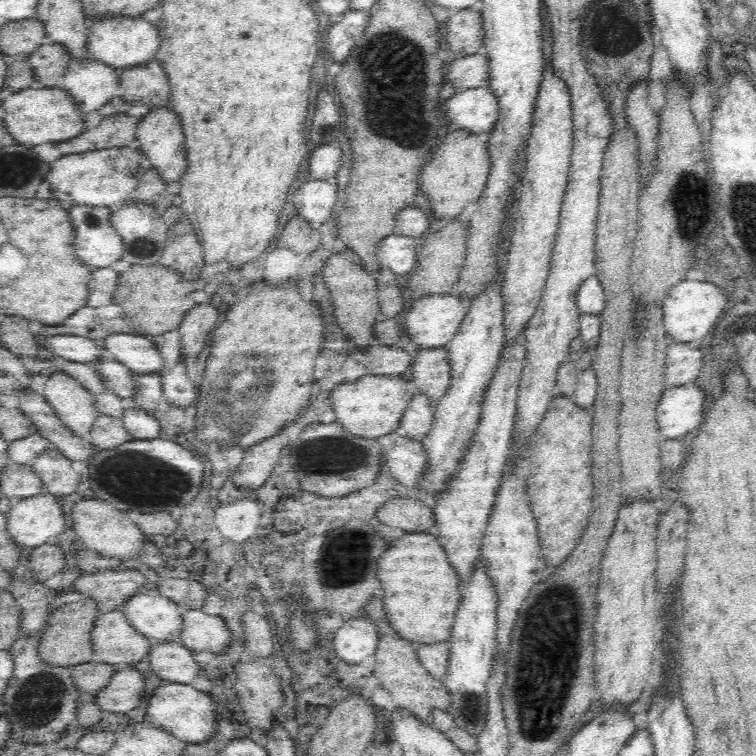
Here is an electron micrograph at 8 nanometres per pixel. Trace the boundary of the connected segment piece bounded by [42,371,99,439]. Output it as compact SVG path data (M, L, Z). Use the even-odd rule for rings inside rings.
M60 371L45 382L43 389L42 396L60 424L63 424L72 436L86 439L99 415L94 407L95 396Z

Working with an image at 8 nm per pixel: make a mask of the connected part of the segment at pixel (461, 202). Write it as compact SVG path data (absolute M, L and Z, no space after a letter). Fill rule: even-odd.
M462 130L448 134L444 142L434 148L432 160L422 168L422 176L419 176L419 190L424 192L430 204L425 208L429 217L434 217L438 222L458 218L466 206L482 196L489 168L489 148L486 142L479 142L476 136Z

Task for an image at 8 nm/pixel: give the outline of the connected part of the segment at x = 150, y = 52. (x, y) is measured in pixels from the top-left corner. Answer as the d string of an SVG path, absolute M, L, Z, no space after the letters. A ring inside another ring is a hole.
M116 16L106 18L106 20L98 18L98 20L89 23L87 59L98 61L118 73L153 62L159 46L158 28L154 28L143 16L138 18Z

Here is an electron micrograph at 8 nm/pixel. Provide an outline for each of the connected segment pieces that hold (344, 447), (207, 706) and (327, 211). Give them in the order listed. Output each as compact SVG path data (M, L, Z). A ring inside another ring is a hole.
M337 422L316 423L307 426L298 440L290 443L287 455L304 492L314 492L324 497L343 497L375 481L382 460L382 446L376 439L344 432Z
M161 682L147 697L147 701L146 723L154 728L161 728L184 744L200 744L216 732L213 701L207 692L200 691L190 684Z
M308 178L304 186L292 194L297 218L305 220L311 227L319 228L334 216L332 206L337 198L336 179L313 180Z

